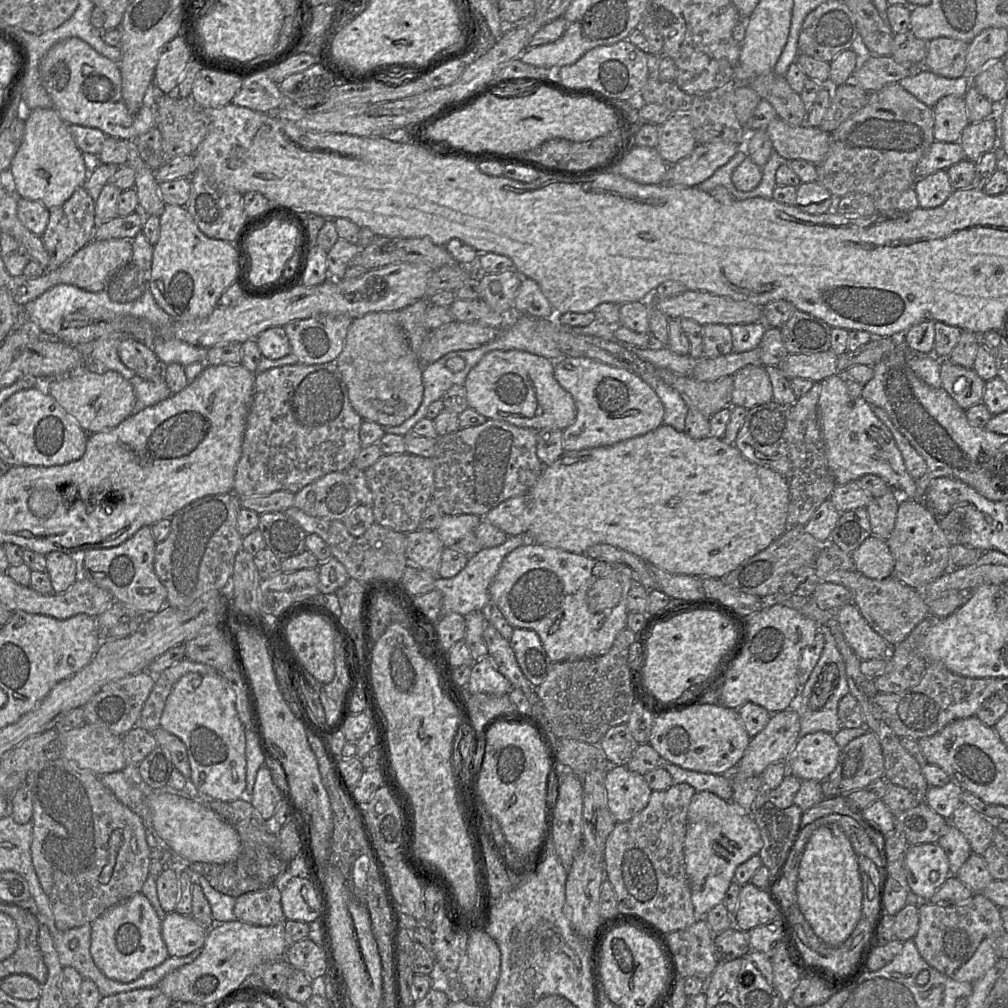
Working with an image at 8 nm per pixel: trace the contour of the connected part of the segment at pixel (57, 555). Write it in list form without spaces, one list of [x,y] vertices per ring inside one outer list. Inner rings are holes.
[[[54,551],[46,555],[48,573],[54,593],[63,593],[78,579],[76,563],[71,555]]]

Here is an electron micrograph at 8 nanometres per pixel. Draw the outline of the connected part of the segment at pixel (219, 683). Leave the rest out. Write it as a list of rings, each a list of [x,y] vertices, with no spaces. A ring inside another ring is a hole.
[[[218,672],[206,675],[187,673],[173,685],[160,718],[159,727],[185,744],[191,767],[190,782],[205,798],[234,801],[240,799],[246,787],[245,731],[235,702],[235,692]]]

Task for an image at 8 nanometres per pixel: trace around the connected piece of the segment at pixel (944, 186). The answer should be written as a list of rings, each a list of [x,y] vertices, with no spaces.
[[[938,170],[922,179],[916,179],[913,186],[921,208],[935,208],[942,205],[955,191],[946,170]]]

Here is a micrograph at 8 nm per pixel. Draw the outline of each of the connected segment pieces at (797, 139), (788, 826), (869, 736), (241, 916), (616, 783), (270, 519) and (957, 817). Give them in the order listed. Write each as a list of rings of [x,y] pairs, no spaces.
[[[777,117],[765,130],[774,151],[785,161],[802,159],[817,165],[825,159],[830,147],[830,133],[820,127],[792,126]]]
[[[770,801],[751,813],[763,840],[763,847],[758,855],[763,865],[769,869],[769,879],[784,868],[788,854],[800,832],[803,813],[797,805],[779,809]]]
[[[871,731],[841,748],[834,771],[821,782],[826,797],[846,796],[884,778],[884,757],[877,735]]]
[[[275,885],[238,896],[233,912],[236,919],[258,926],[274,926],[286,921],[281,891]]]
[[[610,766],[605,785],[608,805],[616,822],[626,822],[641,812],[647,806],[652,793],[644,775],[631,771],[627,766]]]
[[[284,512],[261,514],[257,529],[261,531],[266,547],[280,560],[306,550],[305,538],[308,534]]]
[[[964,801],[954,810],[950,824],[964,835],[970,844],[972,853],[983,855],[993,843],[995,821],[977,812]]]

